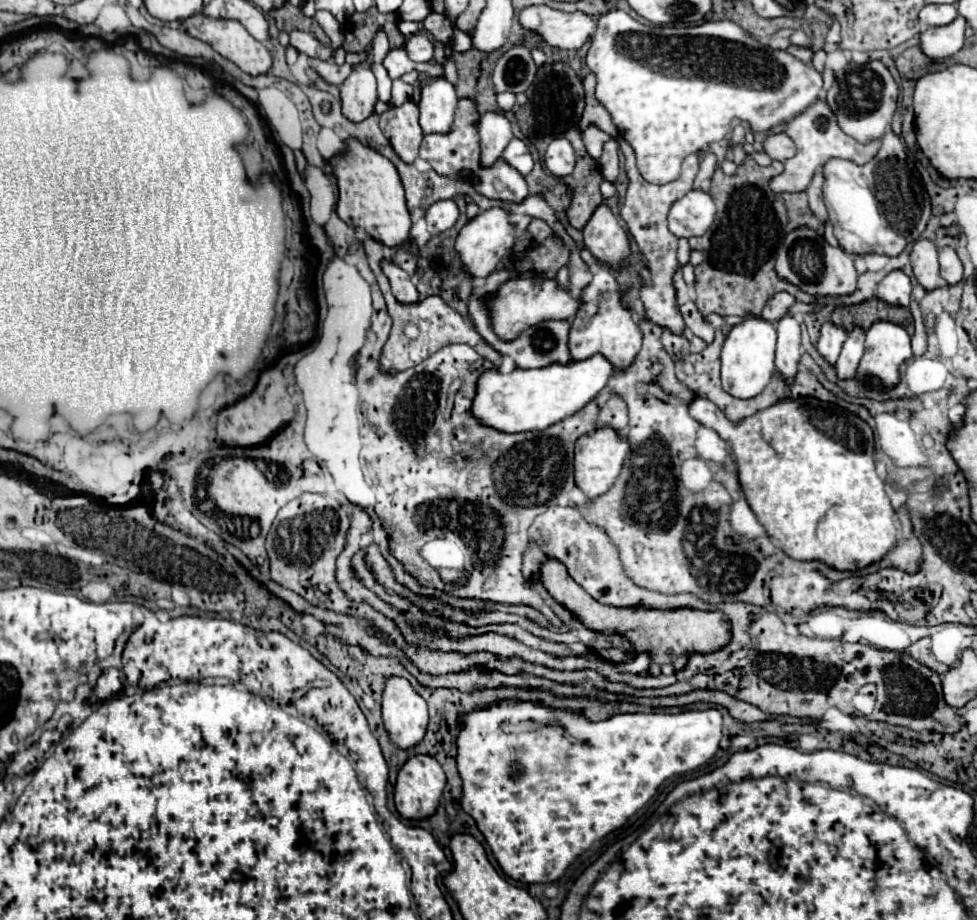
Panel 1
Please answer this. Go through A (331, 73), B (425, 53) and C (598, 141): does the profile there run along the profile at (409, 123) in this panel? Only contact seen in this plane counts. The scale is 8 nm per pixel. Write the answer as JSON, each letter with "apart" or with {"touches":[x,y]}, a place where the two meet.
{"A":"apart","B":"apart","C":"apart"}

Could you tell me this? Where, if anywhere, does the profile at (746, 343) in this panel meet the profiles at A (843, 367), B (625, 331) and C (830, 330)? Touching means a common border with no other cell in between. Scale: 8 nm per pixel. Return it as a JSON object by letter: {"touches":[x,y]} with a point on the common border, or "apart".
{"A":"apart","B":"apart","C":"apart"}

